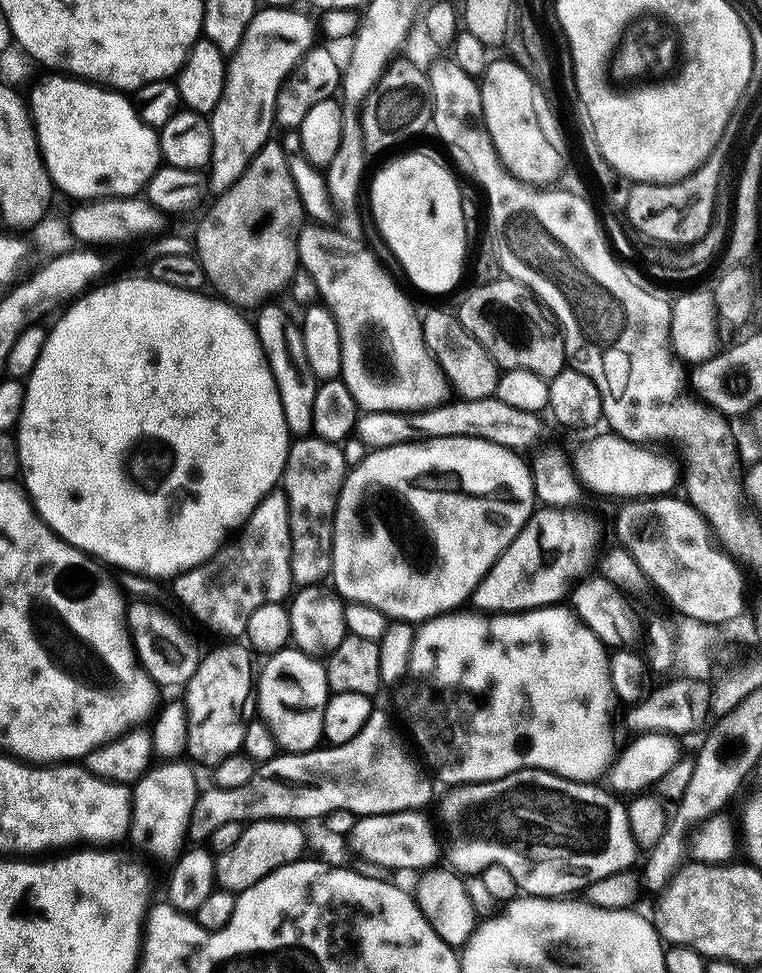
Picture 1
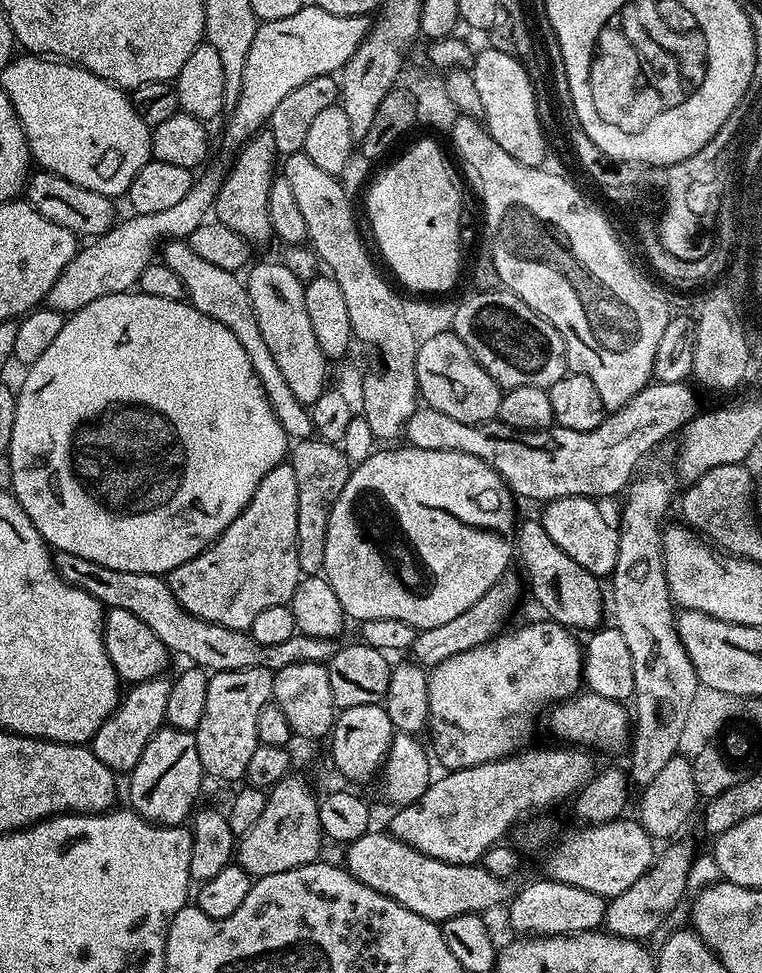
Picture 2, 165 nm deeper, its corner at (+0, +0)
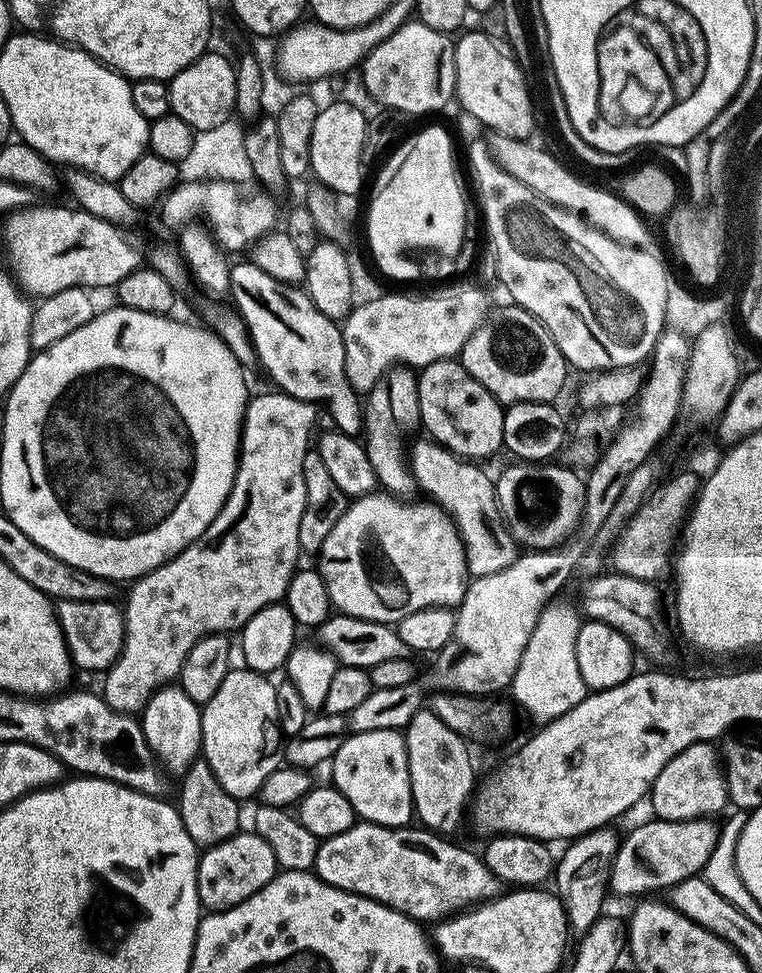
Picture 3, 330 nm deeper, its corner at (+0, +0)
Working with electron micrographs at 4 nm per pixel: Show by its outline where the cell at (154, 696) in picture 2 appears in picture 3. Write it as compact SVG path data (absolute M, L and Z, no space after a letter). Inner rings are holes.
M274 390L274 393L266 392L262 396L253 395L249 399L248 409L244 412L244 426L240 434L240 459L236 465L234 486L230 490L222 510L216 515L214 522L210 522L207 530L193 544L186 546L186 550L182 550L174 559L159 564L153 572L146 573L131 585L132 593L128 596L128 605L125 603L122 608L124 613L124 649L119 659L112 664L111 668L107 669L106 675L103 677L105 680L102 695L113 711L123 714L143 713L144 707L148 705L152 696L160 688L171 685L179 677L182 666L186 662L186 654L190 654L190 650L202 637L228 634L231 633L231 628L236 628L235 630L243 629L244 624L250 622L250 618L254 618L254 614L258 614L258 610L262 610L271 604L281 603L287 597L292 575L298 571L296 559L301 559L302 556L300 543L298 542L298 522L302 522L302 510L306 510L304 459L310 450L308 427L311 424L313 427L317 420L318 408L315 403L307 400L296 400L294 397L283 394L278 390Z

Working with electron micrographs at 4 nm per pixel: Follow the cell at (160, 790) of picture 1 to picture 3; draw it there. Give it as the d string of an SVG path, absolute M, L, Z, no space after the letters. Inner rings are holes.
M165 686L152 696L142 713L142 727L148 748L161 769L183 774L201 755L201 705L196 704L178 686Z

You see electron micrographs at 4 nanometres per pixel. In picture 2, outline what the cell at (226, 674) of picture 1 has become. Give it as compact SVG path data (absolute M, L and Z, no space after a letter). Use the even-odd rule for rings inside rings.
M264 668L214 672L209 675L206 710L195 730L198 758L209 777L243 781L250 758L258 751L258 710L272 700L273 673Z

